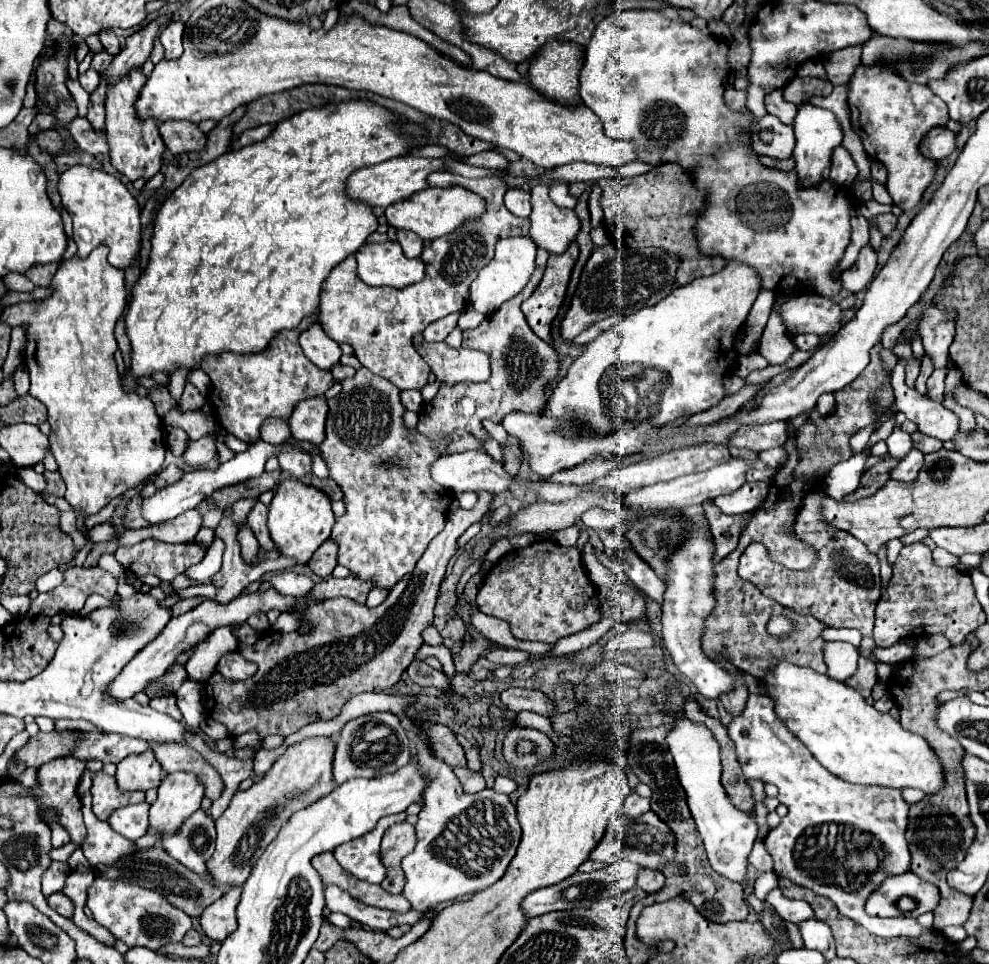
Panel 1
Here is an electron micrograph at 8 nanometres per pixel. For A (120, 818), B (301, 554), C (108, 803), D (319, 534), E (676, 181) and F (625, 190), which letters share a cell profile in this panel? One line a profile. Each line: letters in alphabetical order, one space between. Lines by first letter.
A
B D
C
E F

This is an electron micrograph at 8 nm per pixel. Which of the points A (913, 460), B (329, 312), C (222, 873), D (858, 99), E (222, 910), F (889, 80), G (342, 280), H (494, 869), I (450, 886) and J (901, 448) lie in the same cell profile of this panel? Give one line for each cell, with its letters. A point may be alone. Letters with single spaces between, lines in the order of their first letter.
A
B G
C
D F
E
H I
J

